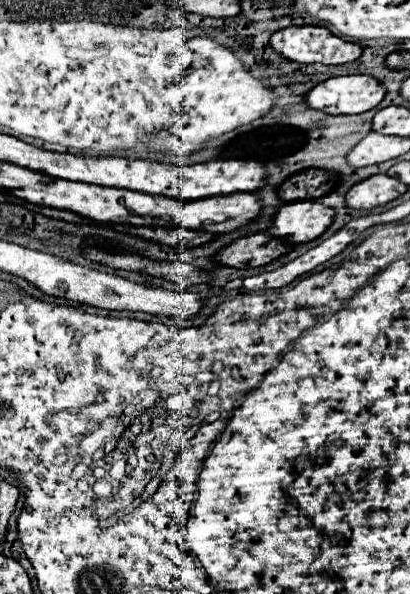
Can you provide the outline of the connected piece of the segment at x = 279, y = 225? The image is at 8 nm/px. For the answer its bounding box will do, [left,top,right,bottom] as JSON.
[265,202,333,244]

